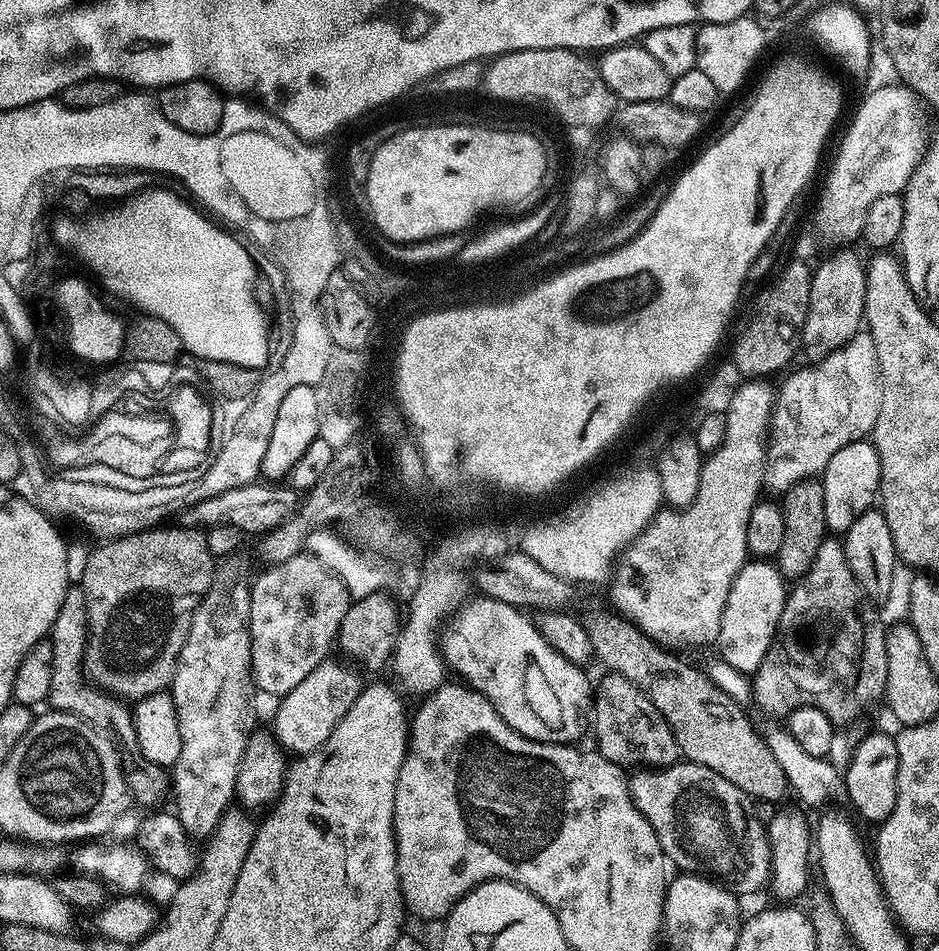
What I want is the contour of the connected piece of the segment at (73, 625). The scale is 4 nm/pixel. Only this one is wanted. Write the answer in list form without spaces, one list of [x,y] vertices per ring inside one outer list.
[[[69,587],[66,598],[58,610],[58,618],[52,623],[50,639],[52,642],[52,673],[50,674],[47,703],[55,711],[71,712],[73,716],[87,720],[97,729],[107,730],[113,737],[135,737],[136,731],[132,725],[132,714],[127,703],[95,687],[84,688],[86,682],[82,673],[82,661],[84,647],[88,641],[88,611],[84,609],[84,594],[79,587]]]

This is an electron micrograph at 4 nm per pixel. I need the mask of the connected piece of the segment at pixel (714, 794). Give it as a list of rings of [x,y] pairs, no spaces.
[[[677,762],[667,768],[636,770],[627,777],[634,806],[650,822],[662,850],[677,869],[688,874],[707,874],[719,878],[737,893],[752,892],[769,883],[772,863],[765,825],[758,822],[753,801],[734,782],[726,782],[722,774],[714,774],[701,764]]]

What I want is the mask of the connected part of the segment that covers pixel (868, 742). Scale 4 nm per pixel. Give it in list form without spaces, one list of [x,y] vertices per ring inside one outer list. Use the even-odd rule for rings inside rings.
[[[872,732],[861,738],[852,748],[852,757],[842,772],[842,788],[848,791],[848,800],[856,807],[856,812],[872,826],[883,824],[894,810],[898,798],[898,746],[895,735]]]

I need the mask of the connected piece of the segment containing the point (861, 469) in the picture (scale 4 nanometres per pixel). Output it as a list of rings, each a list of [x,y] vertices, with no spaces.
[[[870,442],[842,446],[842,450],[838,450],[838,454],[834,454],[834,458],[830,458],[830,462],[824,467],[822,483],[826,498],[828,532],[843,534],[850,526],[854,526],[854,522],[863,512],[869,511],[877,503],[880,490],[880,458],[875,446]]]

